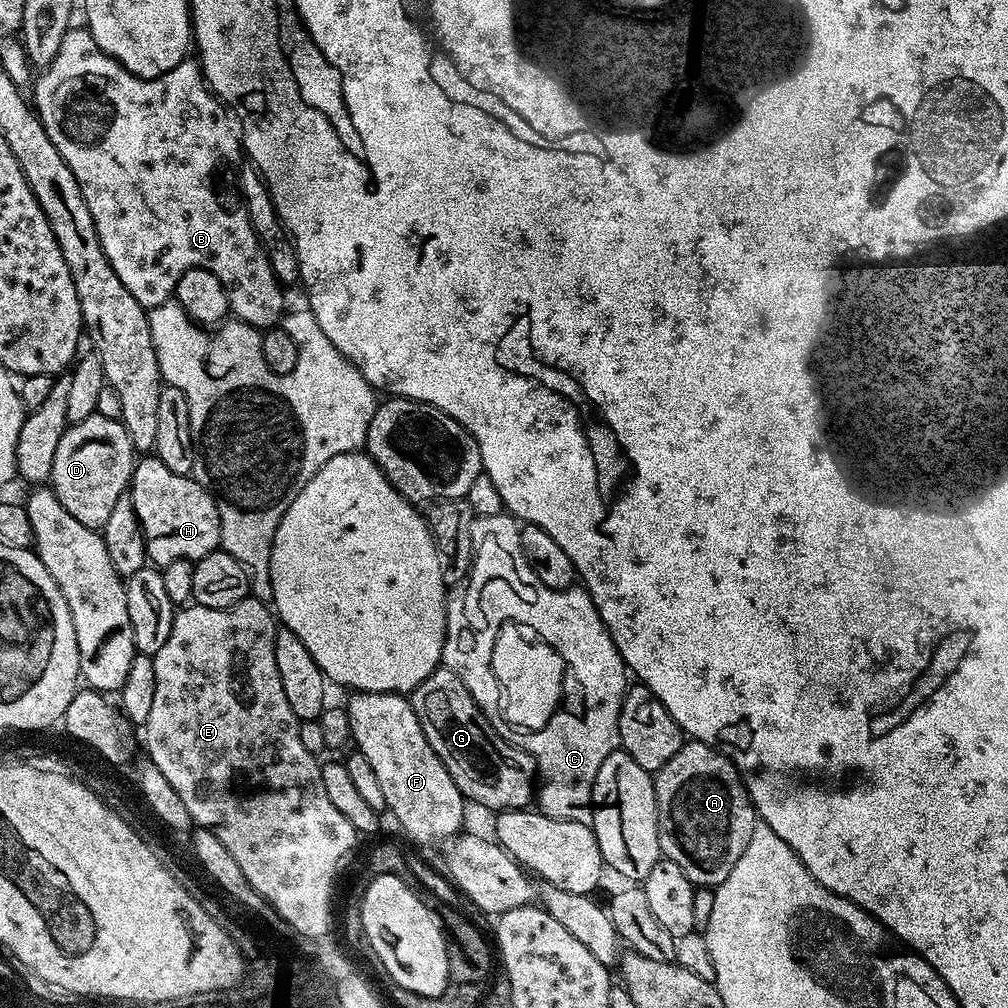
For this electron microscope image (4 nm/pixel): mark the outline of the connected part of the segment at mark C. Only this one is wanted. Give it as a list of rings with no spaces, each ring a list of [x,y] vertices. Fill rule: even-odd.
[[[499,512],[493,516],[478,516],[472,522],[472,539],[484,545],[479,545],[478,550],[472,554],[472,568],[469,570],[466,583],[457,587],[456,592],[447,597],[446,615],[448,626],[444,633],[443,667],[449,668],[470,690],[474,702],[484,712],[484,716],[491,721],[496,717],[496,696],[492,693],[492,683],[497,680],[504,691],[504,716],[510,723],[516,724],[520,716],[516,713],[516,691],[520,688],[520,676],[524,679],[524,692],[532,696],[532,728],[529,736],[518,740],[519,747],[525,749],[532,759],[536,761],[537,773],[542,774],[542,785],[538,790],[538,808],[546,816],[553,816],[559,820],[573,820],[588,824],[592,819],[592,787],[594,778],[598,778],[598,770],[610,754],[617,751],[620,743],[618,734],[618,718],[620,717],[620,700],[626,691],[624,676],[626,669],[624,660],[618,654],[590,594],[582,586],[564,588],[561,592],[550,590],[538,582],[534,570],[526,566],[526,558],[522,558],[522,546],[520,545],[520,528],[515,516]],[[507,620],[513,620],[516,624],[527,624],[529,629],[537,637],[541,636],[546,624],[540,626],[539,620],[548,620],[548,636],[544,640],[556,642],[572,642],[572,678],[576,678],[576,694],[574,702],[570,704],[569,711],[572,718],[562,718],[562,722],[556,722],[554,718],[558,704],[558,660],[555,655],[539,656],[536,648],[530,641],[524,640],[519,644],[516,641],[516,628],[512,624],[504,624]],[[521,648],[524,653],[520,660],[512,656]]]

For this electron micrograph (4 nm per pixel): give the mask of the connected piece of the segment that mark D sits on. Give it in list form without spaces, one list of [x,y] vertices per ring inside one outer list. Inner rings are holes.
[[[97,414],[82,418],[77,424],[69,424],[62,434],[58,451],[54,454],[50,487],[58,502],[62,502],[82,526],[100,530],[106,518],[110,518],[118,498],[127,493],[133,467],[134,449],[123,423]]]

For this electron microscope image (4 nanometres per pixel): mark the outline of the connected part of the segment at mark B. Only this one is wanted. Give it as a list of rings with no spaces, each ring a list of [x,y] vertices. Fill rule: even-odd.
[[[72,26],[62,38],[62,44],[58,49],[58,54],[54,55],[52,64],[46,65],[39,73],[40,77],[36,80],[36,85],[30,92],[30,100],[36,110],[36,116],[42,122],[50,142],[54,142],[58,154],[70,166],[70,174],[78,182],[78,190],[82,190],[82,198],[86,198],[86,206],[90,206],[90,218],[94,218],[94,230],[98,230],[98,238],[102,242],[102,250],[118,278],[122,278],[122,286],[138,298],[138,302],[145,310],[151,310],[158,307],[159,304],[165,304],[167,300],[175,293],[178,278],[191,268],[208,268],[222,282],[222,286],[228,295],[228,306],[231,315],[243,324],[248,324],[251,328],[267,330],[273,326],[279,325],[286,312],[284,307],[284,292],[279,280],[277,280],[274,270],[264,253],[264,247],[260,245],[260,239],[254,234],[252,223],[248,220],[248,211],[244,205],[244,198],[240,194],[240,185],[238,183],[238,172],[234,167],[239,165],[242,160],[242,140],[239,135],[232,133],[232,128],[228,125],[228,116],[225,105],[214,95],[211,88],[208,87],[204,72],[195,59],[186,58],[178,62],[166,74],[158,78],[143,80],[130,70],[122,67],[118,61],[110,54],[106,54],[94,42],[94,38],[89,34],[87,27]]]

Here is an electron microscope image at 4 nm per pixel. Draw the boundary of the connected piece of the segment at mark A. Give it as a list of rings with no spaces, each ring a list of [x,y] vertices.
[[[689,739],[654,773],[658,842],[663,859],[674,862],[693,884],[708,890],[726,882],[758,823],[740,769],[719,748]]]

